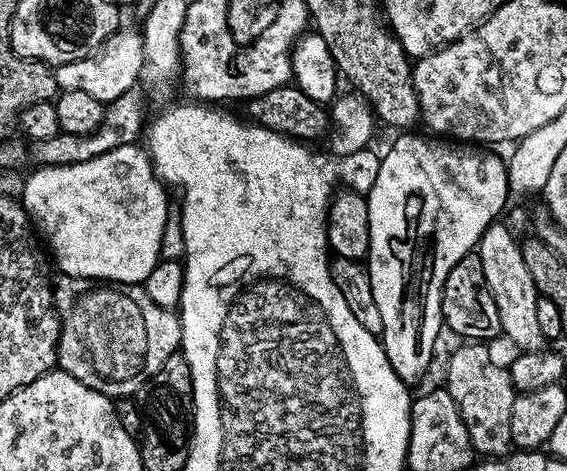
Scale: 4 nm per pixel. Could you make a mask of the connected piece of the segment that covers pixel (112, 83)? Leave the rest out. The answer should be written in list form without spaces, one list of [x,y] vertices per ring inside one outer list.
[[[126,26],[119,27],[113,32],[98,49],[90,56],[80,58],[76,62],[60,64],[54,68],[54,77],[59,89],[63,92],[68,90],[84,90],[84,94],[92,94],[92,98],[109,102],[120,98],[120,94],[131,91],[134,84],[144,72],[146,62],[146,45],[141,31],[133,32]]]

